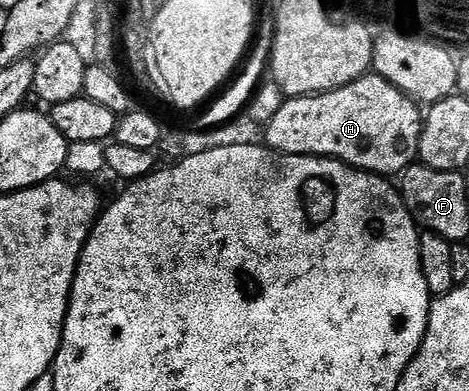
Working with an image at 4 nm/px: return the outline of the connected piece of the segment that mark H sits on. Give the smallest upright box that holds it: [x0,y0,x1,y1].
[263,74,421,178]

